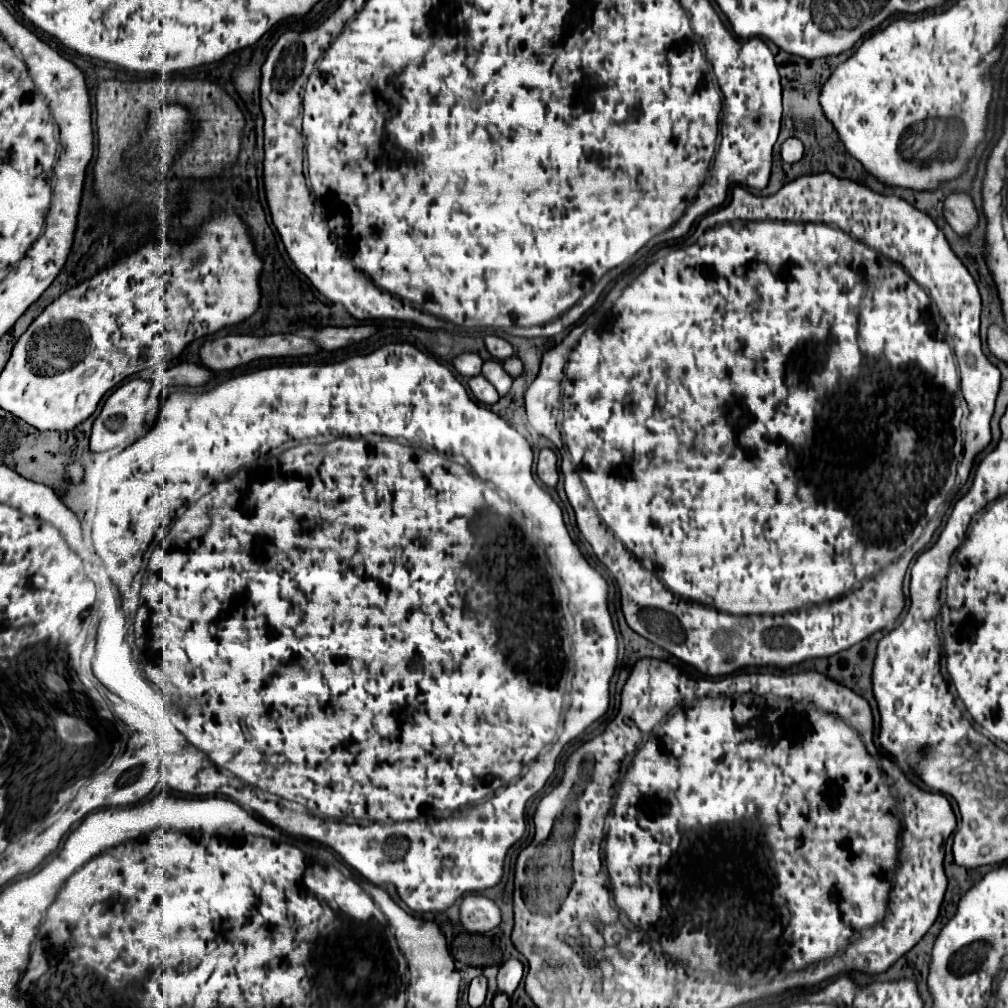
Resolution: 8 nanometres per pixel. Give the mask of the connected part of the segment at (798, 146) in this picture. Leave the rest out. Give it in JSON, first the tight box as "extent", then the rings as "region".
{"extent":[782,138,804,164],"region":[[[798,138],[784,140],[784,144],[782,144],[782,160],[784,162],[790,162],[790,164],[798,162],[802,158],[802,152],[804,152],[802,150],[802,142]]]}

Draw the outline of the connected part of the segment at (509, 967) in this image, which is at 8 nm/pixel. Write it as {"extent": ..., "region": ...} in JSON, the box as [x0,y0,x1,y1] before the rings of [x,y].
{"extent":[498,960,524,996],"region":[[[506,960],[498,972],[498,992],[512,996],[522,980],[522,974],[524,974],[524,966],[520,960]]]}

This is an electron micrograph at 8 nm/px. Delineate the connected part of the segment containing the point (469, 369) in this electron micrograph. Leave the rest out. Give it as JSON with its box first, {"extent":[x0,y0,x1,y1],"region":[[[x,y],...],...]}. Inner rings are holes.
{"extent":[452,352,482,376],"region":[[[466,352],[466,354],[458,354],[454,360],[452,360],[454,368],[458,374],[462,376],[478,376],[480,374],[480,368],[482,368],[482,358],[474,352]]]}

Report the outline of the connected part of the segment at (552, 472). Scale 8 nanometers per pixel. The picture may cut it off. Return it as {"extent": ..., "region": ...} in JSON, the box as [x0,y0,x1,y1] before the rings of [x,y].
{"extent":[536,448,558,488],"region":[[[542,448],[536,464],[536,474],[538,478],[548,486],[554,488],[558,484],[558,464],[556,464],[556,454],[550,448]]]}

